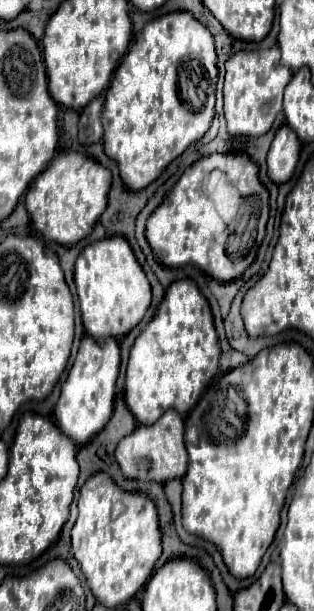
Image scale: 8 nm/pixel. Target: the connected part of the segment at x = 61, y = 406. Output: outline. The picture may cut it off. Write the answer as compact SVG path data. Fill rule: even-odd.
M90 336L82 338L78 356L60 388L62 392L54 408L56 424L64 434L68 434L68 438L74 440L74 444L78 446L86 444L108 424L114 410L118 366L120 366L120 348L114 338L108 338L102 346L96 344Z

